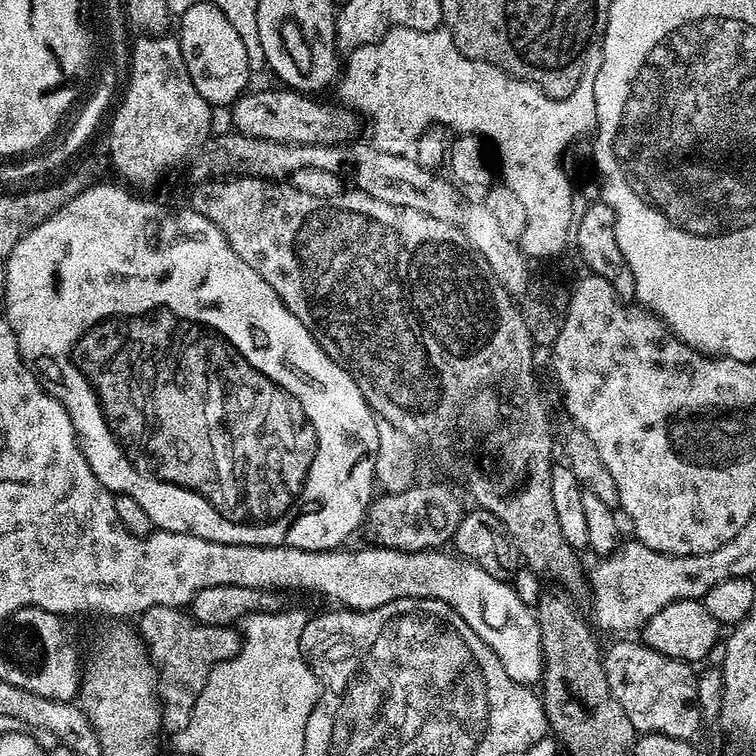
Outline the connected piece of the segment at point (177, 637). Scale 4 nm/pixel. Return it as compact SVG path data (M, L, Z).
M150 606L150 610L141 612L138 631L158 673L163 731L175 734L186 730L186 722L190 722L194 702L198 702L198 694L202 694L202 686L206 686L208 671L215 664L221 664L223 660L238 654L242 643L241 633L232 626L219 628L197 624L187 611L170 606Z

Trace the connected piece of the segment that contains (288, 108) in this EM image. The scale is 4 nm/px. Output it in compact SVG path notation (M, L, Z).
M281 87L280 92L252 92L240 97L231 105L231 127L243 136L262 138L283 144L342 144L359 141L360 113L347 106L335 108L332 104L318 104L311 95Z

